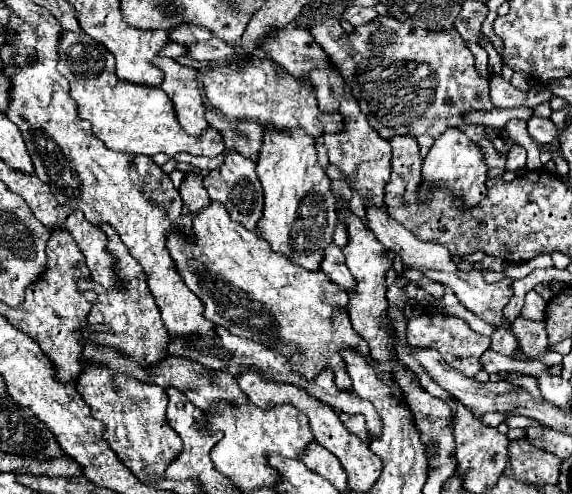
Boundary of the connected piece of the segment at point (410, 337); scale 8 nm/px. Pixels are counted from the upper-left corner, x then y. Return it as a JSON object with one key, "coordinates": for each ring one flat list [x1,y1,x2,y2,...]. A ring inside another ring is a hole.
{"coordinates":[[439,310,423,312,423,314,417,314,417,316,409,318,409,322,407,322,407,342,409,342,409,346,419,348,419,350,423,350,423,348,437,350,449,366,463,372,465,376,475,376,481,370,481,354,485,350,489,350,489,346,491,346,491,340,487,336,481,336,481,334,473,332,469,328,467,320,455,318,455,316,445,316]]}

